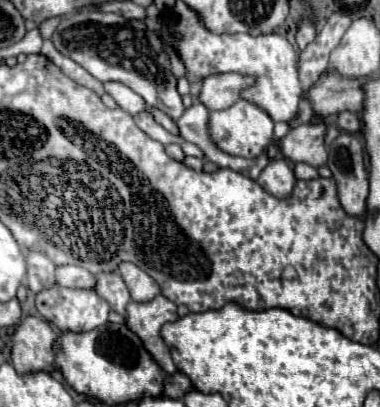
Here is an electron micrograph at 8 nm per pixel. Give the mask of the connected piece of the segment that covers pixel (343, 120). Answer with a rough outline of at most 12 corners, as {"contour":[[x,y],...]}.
{"contour":[[337,114],[339,130],[353,134],[361,130],[359,114]]}

